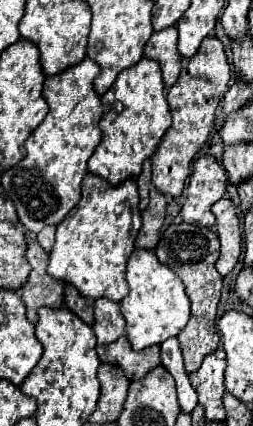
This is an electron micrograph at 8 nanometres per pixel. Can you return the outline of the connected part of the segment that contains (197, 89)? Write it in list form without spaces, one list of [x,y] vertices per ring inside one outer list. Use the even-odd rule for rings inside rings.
[[[215,37],[203,39],[199,51],[181,69],[177,83],[167,91],[173,125],[169,127],[159,149],[151,157],[153,185],[155,189],[159,189],[159,193],[181,197],[185,181],[189,177],[189,165],[215,127],[215,111],[225,95],[225,87],[229,87],[229,79],[231,79],[231,67],[227,63],[223,43]]]

